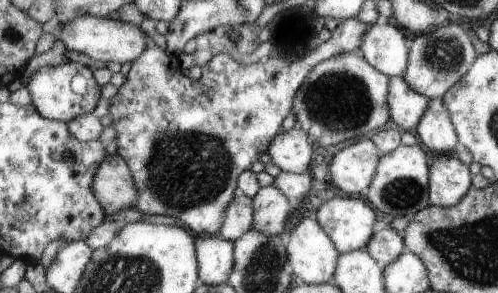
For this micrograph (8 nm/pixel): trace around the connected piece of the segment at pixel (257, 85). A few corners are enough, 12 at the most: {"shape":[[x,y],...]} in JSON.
{"shape":[[342,21],[292,61],[180,75],[149,40],[110,99],[132,208],[217,236]]}

